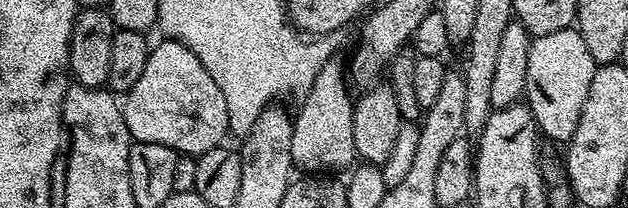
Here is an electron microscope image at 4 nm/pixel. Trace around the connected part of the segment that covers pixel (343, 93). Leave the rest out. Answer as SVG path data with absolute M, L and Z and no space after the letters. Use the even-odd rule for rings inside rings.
M327 61L320 73L316 73L316 81L301 96L298 115L296 111L293 116L290 162L302 173L342 173L338 171L345 172L356 159L356 141L352 141L355 100L352 95L350 99L350 91L346 88L348 75L343 64L341 67L334 62Z

